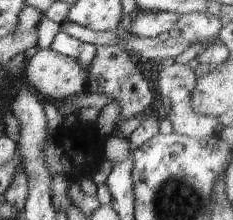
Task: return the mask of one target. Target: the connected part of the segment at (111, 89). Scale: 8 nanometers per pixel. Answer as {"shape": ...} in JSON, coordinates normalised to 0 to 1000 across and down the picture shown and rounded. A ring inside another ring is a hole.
{"shape":[[[416,209],[408,264],[382,300],[369,409],[399,427],[468,436],[476,464],[502,455],[515,473],[515,545],[554,545],[575,527],[635,509],[639,477],[657,464],[648,391],[622,359],[588,291],[592,268],[506,209]]]}

